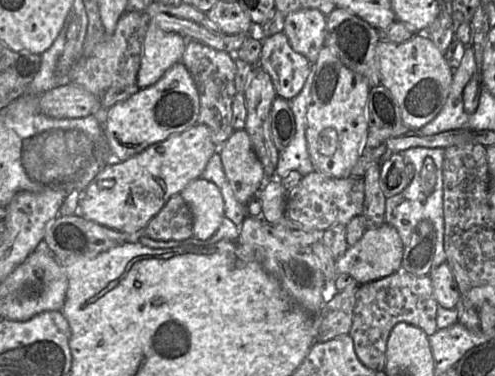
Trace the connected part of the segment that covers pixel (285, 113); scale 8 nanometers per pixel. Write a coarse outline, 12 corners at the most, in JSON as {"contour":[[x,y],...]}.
{"contour":[[276,97],[270,110],[271,135],[278,151],[295,135],[287,100]]}

